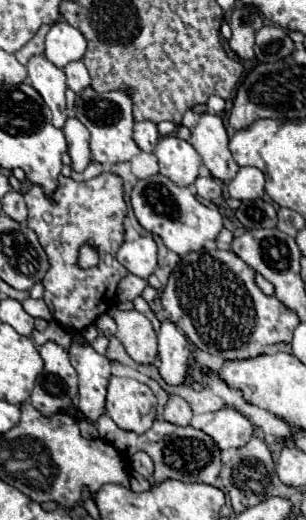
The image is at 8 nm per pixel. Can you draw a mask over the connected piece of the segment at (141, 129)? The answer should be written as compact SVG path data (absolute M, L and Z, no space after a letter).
M140 120L134 124L134 140L144 152L154 152L158 138L160 138L160 134L158 134L158 128L154 122Z

